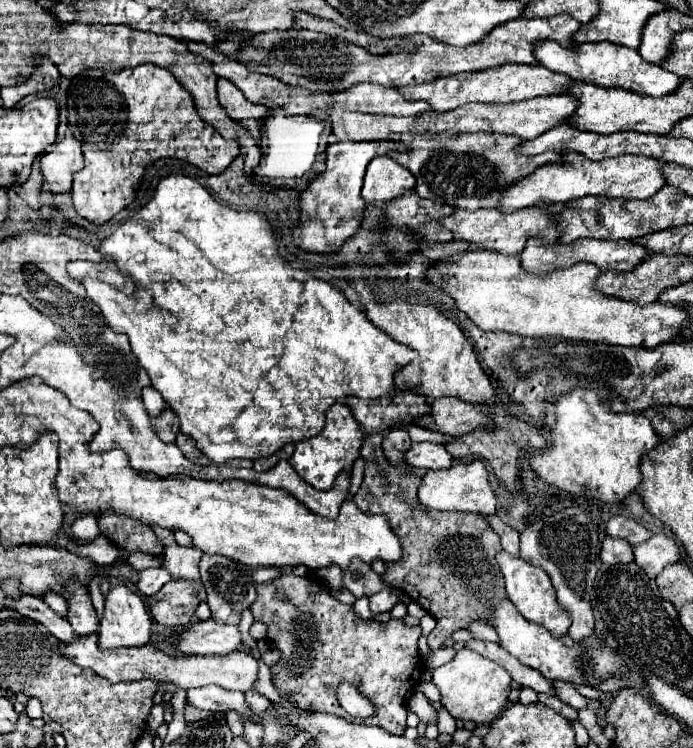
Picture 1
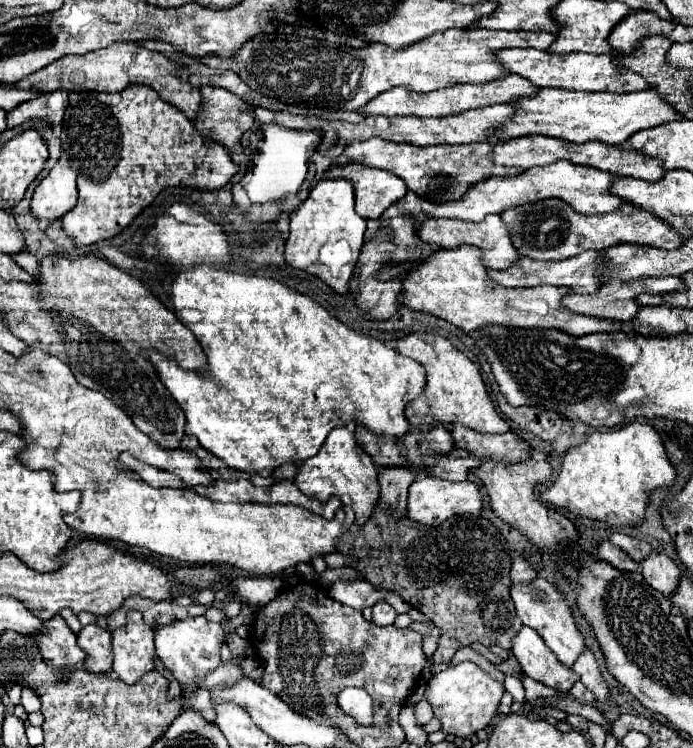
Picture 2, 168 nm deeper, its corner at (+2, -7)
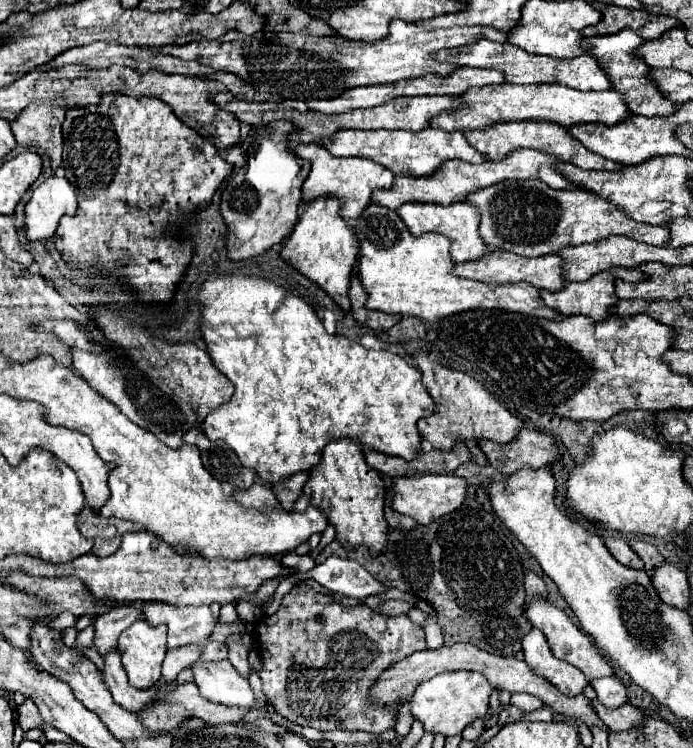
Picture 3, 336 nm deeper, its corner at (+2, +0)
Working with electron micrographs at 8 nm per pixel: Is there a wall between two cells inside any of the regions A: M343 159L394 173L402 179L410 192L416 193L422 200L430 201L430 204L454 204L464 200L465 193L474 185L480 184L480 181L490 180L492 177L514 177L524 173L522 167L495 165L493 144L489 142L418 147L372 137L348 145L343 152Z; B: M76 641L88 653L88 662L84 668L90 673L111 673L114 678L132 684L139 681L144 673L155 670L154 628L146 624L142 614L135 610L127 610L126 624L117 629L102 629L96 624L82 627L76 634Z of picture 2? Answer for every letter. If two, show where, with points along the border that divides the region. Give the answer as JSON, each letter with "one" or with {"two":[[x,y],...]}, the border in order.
{"A":"one","B":{"two":[[110,630],[111,651],[111,672]]}}

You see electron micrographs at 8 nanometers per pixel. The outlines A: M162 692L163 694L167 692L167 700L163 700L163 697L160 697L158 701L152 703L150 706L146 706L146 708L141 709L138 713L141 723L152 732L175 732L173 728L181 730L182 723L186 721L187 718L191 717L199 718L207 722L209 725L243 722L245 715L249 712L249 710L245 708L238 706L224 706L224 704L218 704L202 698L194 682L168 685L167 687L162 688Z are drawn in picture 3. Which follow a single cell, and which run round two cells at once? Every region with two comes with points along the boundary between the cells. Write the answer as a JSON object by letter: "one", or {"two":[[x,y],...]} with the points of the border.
{"A":"one"}

